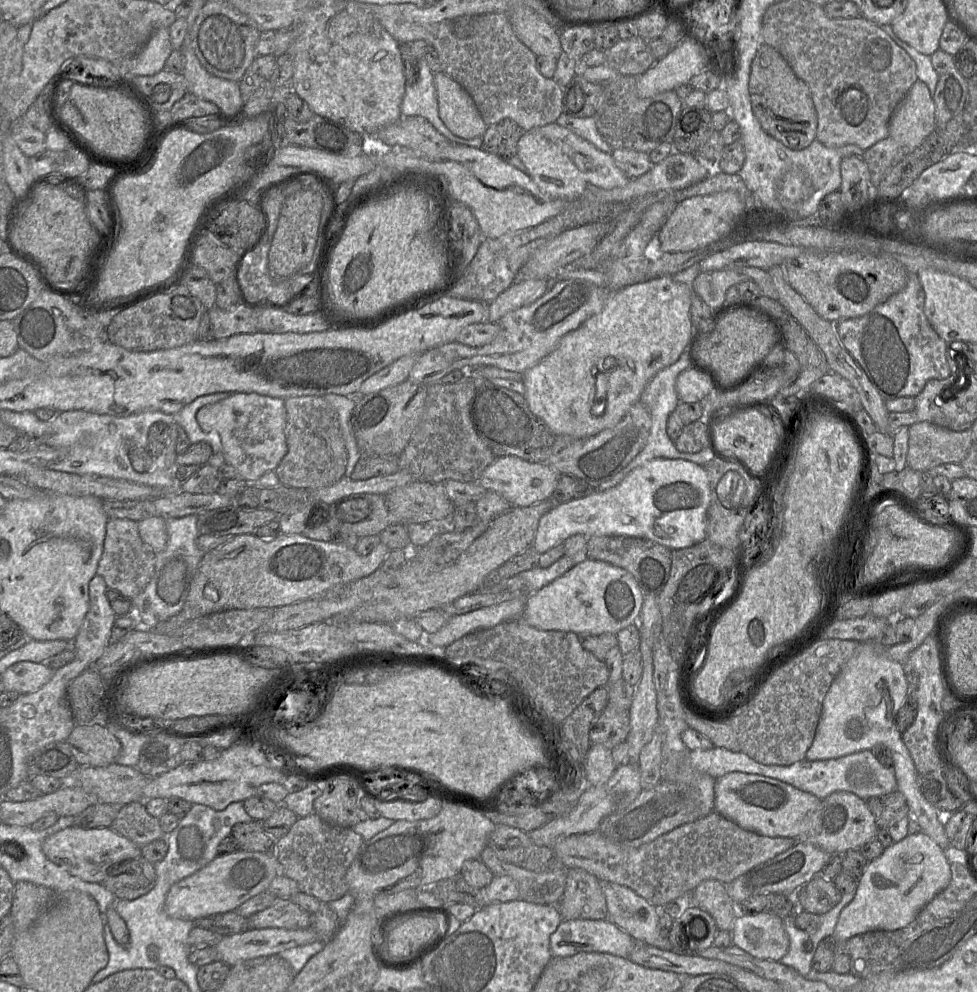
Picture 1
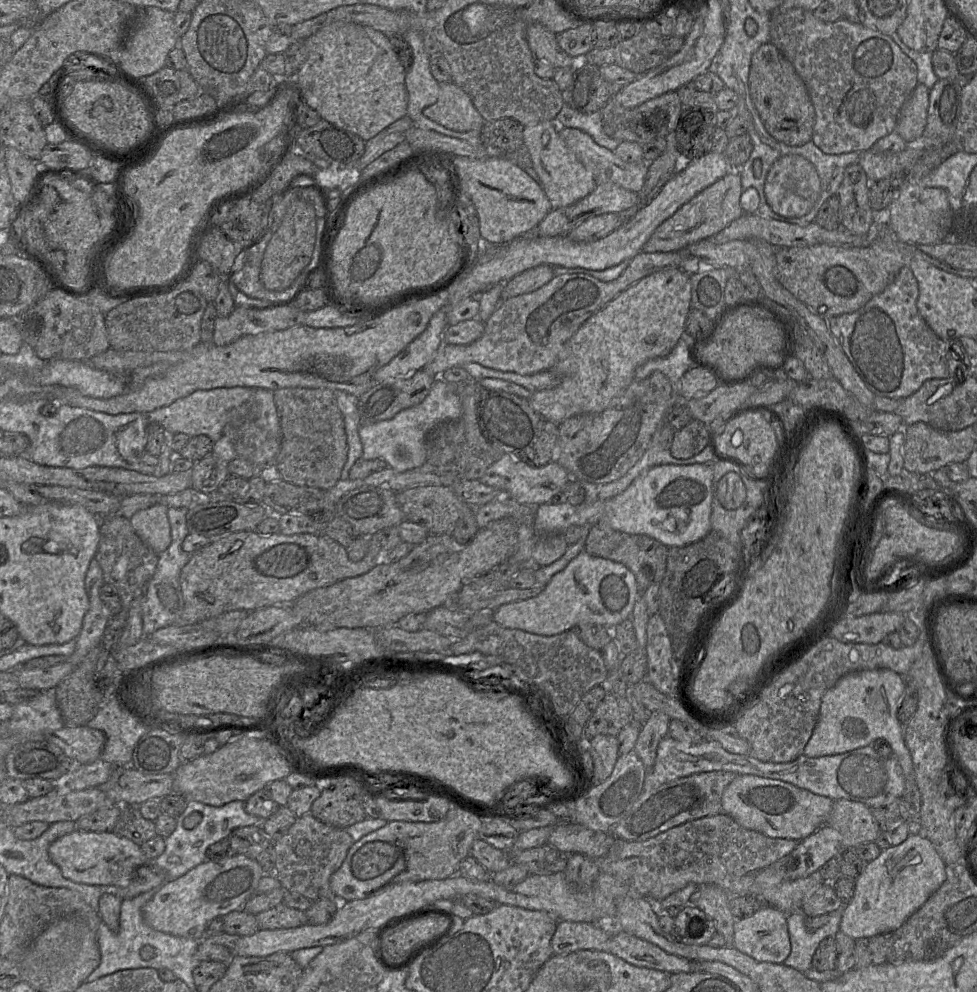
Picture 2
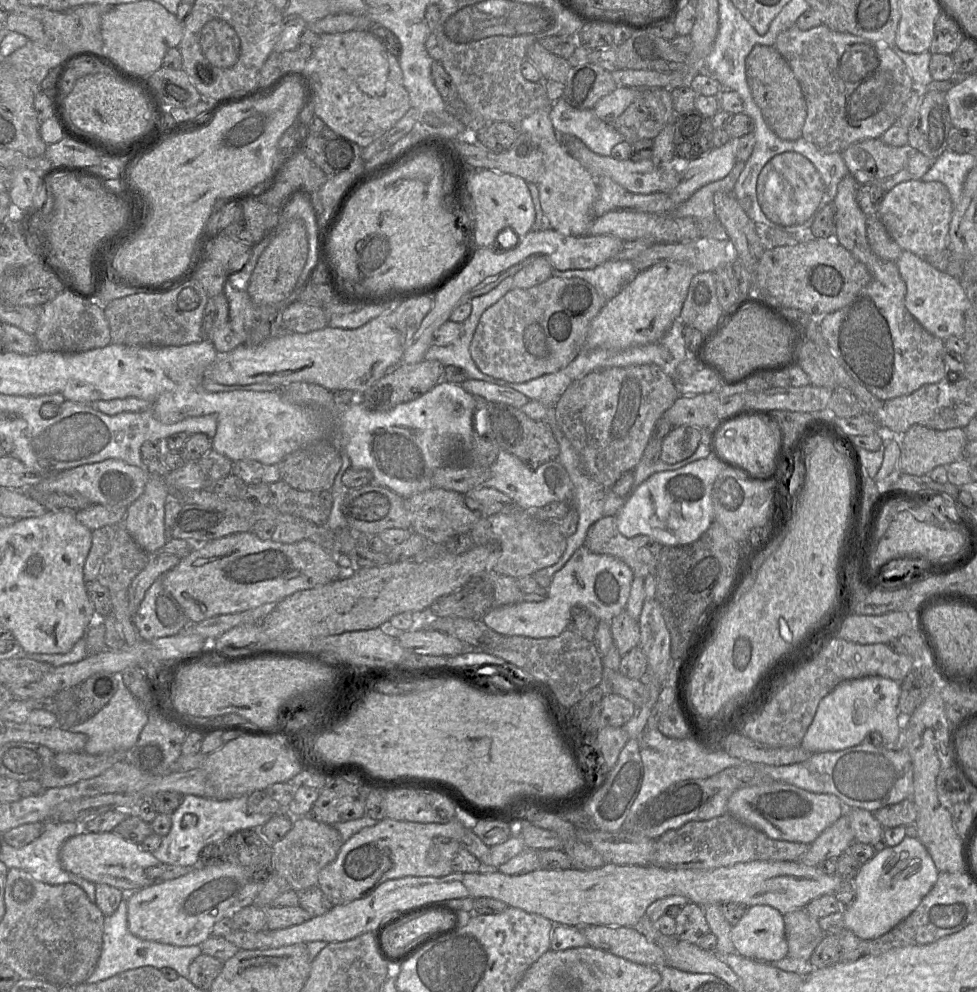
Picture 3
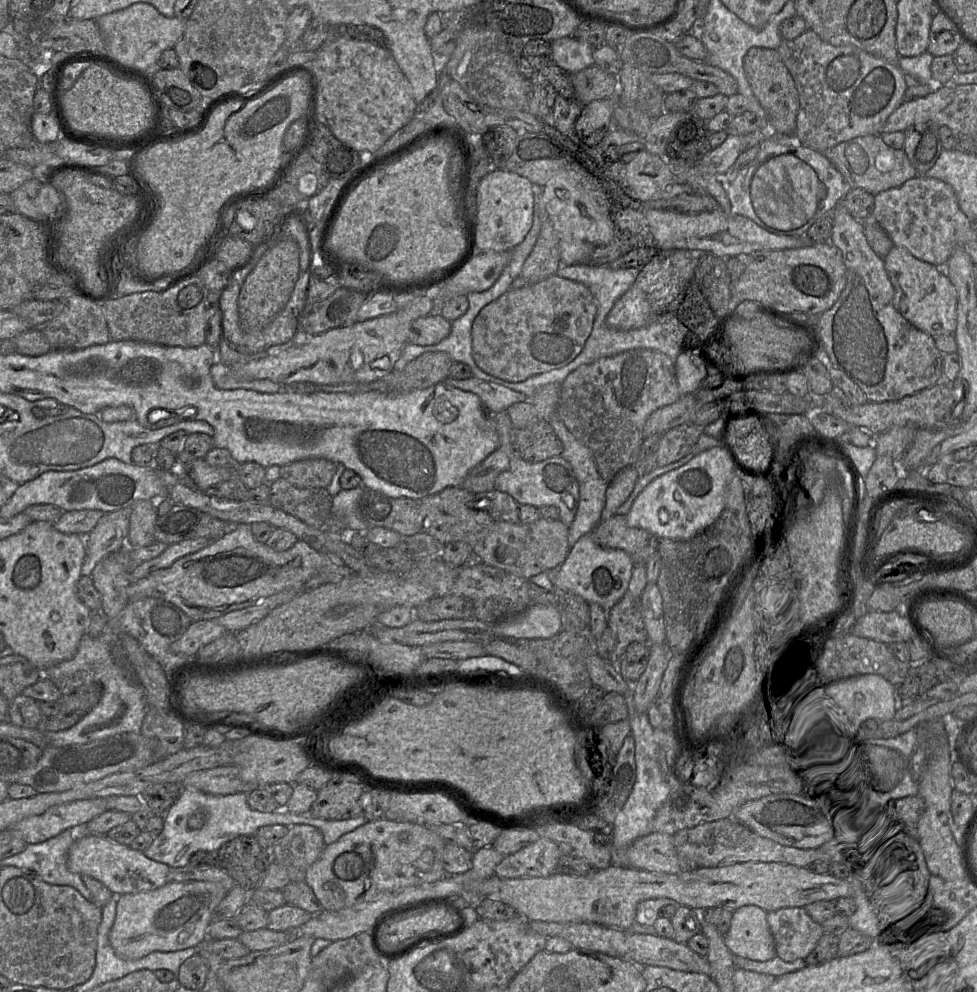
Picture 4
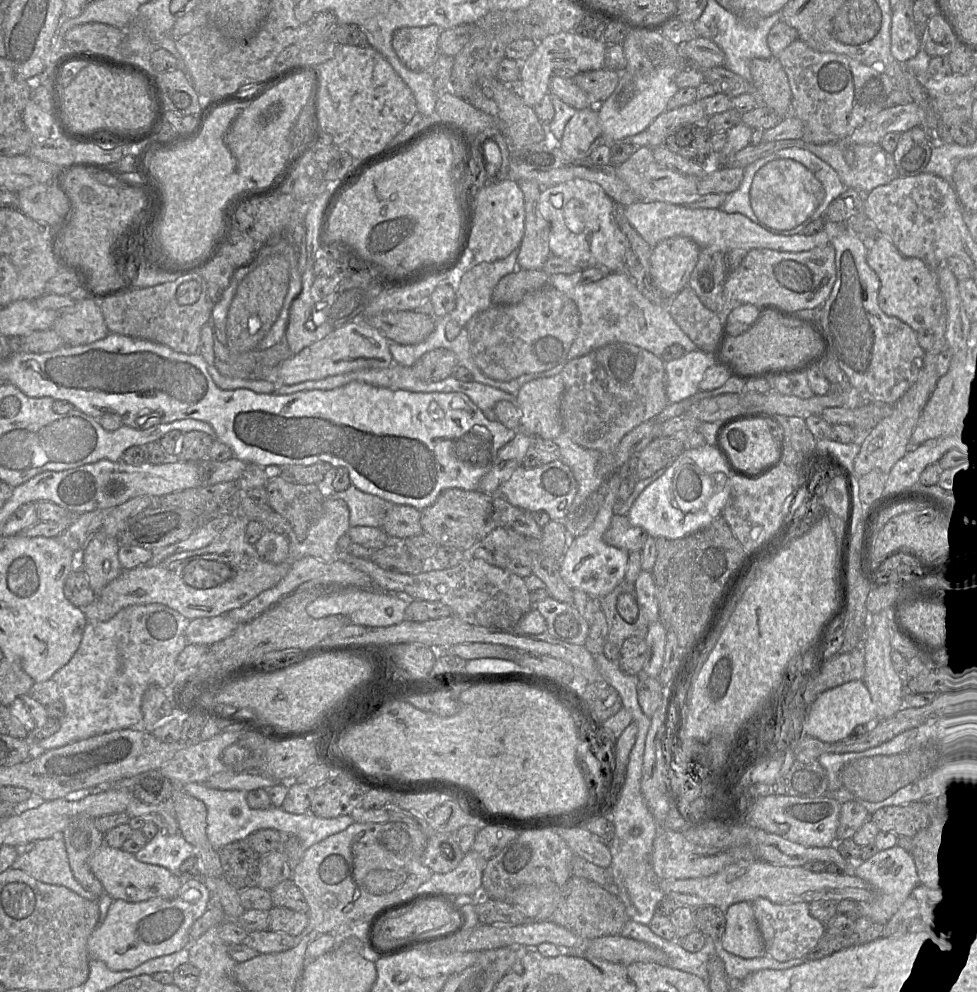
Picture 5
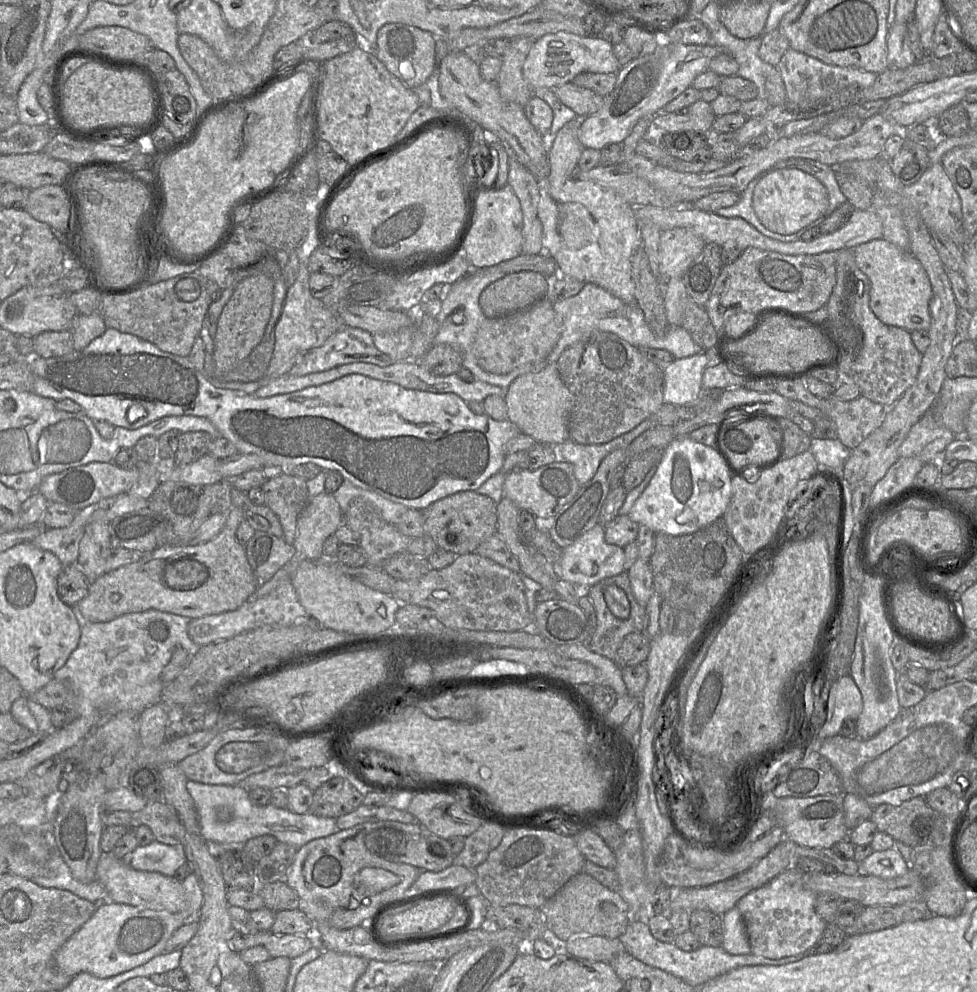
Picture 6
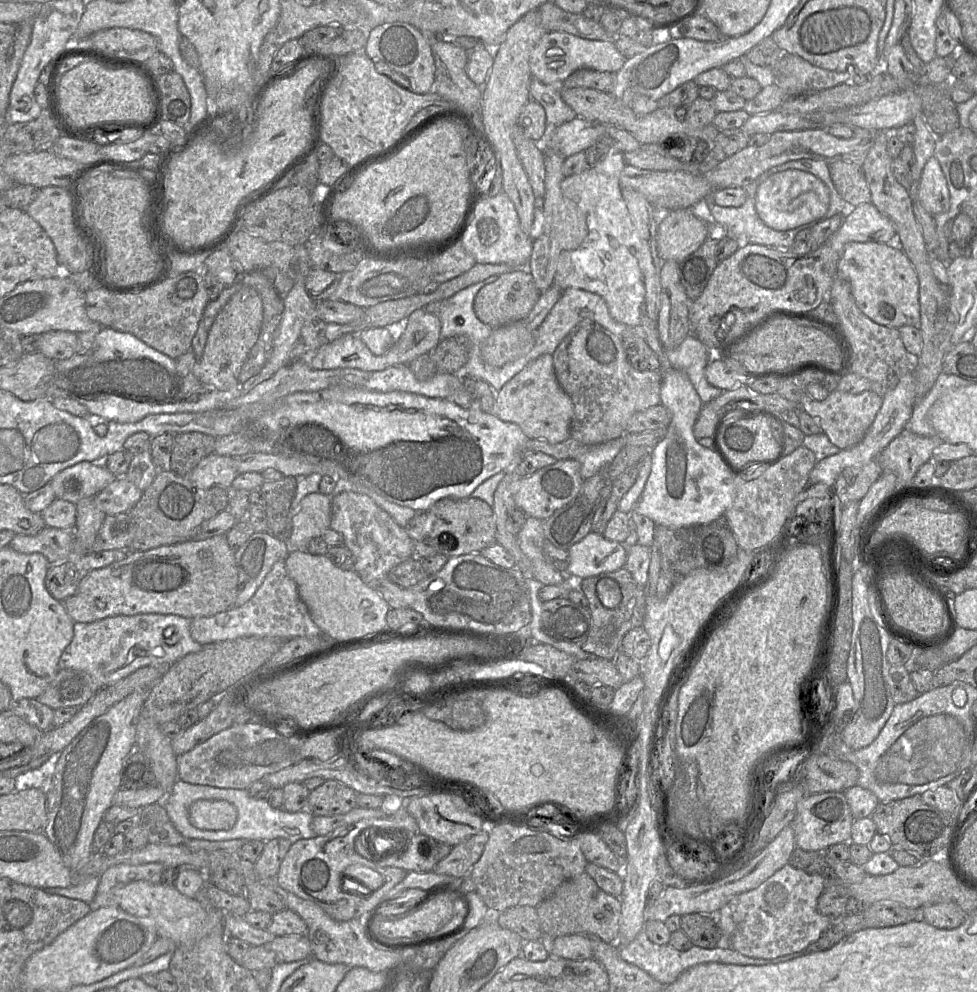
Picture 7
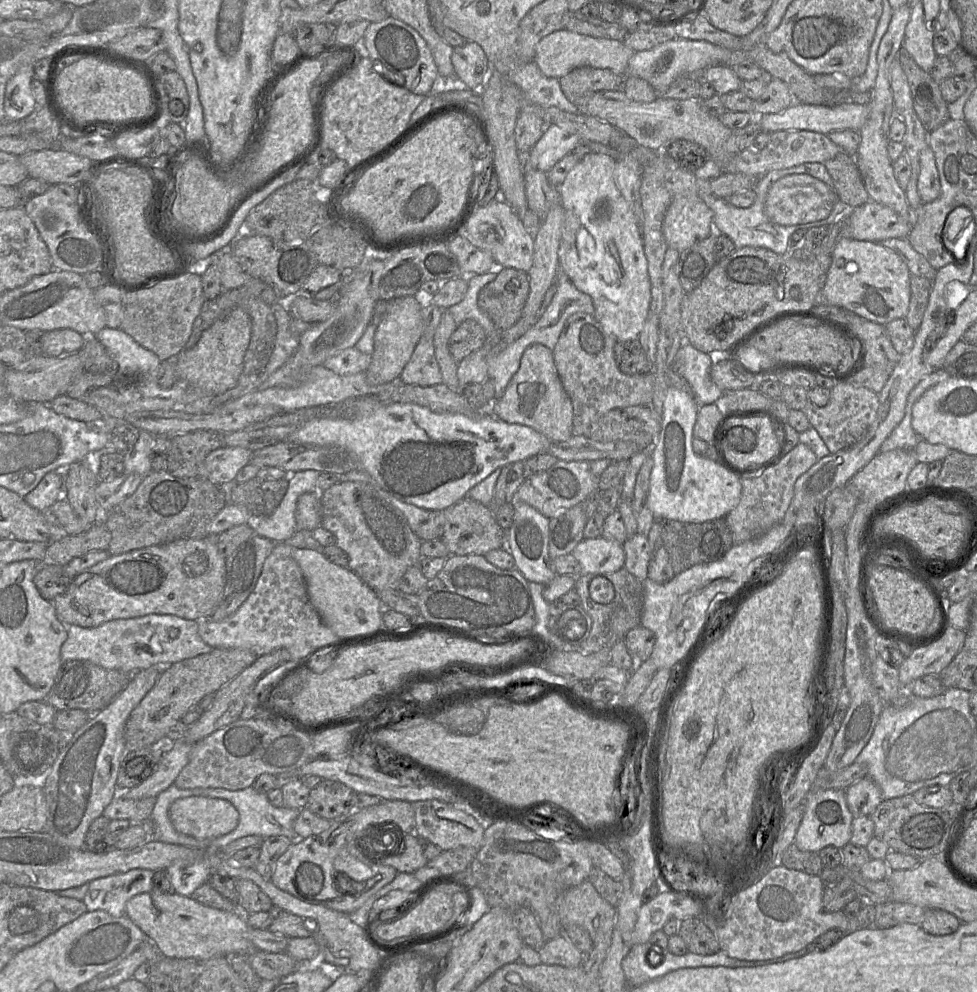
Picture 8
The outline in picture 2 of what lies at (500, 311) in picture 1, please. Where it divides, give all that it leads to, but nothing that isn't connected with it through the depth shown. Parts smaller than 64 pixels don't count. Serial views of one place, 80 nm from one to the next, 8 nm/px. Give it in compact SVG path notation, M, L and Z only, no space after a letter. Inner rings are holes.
M539 265L530 268L504 283L500 302L521 294L533 292L547 284L553 277L553 267L549 265Z

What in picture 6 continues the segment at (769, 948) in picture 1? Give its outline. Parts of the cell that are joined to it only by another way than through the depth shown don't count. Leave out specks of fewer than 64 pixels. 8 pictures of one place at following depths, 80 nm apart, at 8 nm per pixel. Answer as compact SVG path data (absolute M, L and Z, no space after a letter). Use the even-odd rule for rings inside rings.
M736 906L723 914L723 940L721 947L732 955L751 954L745 923Z

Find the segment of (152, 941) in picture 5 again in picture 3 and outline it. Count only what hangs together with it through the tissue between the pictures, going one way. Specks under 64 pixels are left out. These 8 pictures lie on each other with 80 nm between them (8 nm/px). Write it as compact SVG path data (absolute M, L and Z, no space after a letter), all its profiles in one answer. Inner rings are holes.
M223 862L214 866L197 866L179 878L128 892L126 895L128 929L142 940L180 947L200 946L211 936L214 924L225 917L225 912L236 903L240 891L249 882L251 881L244 868Z

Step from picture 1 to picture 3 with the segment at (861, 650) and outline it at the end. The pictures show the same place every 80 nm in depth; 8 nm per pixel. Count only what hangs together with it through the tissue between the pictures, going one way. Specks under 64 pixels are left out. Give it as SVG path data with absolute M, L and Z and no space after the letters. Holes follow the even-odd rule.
M880 676L845 680L818 704L801 747L812 753L839 751L863 743L865 736L877 731L885 741L884 748L903 749L903 718L898 710L900 683Z

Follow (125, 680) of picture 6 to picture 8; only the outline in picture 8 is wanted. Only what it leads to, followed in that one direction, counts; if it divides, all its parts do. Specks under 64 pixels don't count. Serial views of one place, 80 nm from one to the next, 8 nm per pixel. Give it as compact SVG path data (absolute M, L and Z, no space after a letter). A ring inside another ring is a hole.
M148 614L116 619L92 628L66 625L67 639L61 646L61 660L87 660L106 669L134 673L153 666L171 665L212 651L199 635L199 621L176 615Z

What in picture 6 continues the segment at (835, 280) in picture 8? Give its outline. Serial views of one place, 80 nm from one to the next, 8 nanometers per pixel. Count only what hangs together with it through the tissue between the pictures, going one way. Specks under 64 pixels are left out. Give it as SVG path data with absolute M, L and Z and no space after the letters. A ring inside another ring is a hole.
M882 237L855 246L853 255L857 267L870 281L869 305L881 322L909 332L929 329L932 287L922 264L910 251L902 250Z

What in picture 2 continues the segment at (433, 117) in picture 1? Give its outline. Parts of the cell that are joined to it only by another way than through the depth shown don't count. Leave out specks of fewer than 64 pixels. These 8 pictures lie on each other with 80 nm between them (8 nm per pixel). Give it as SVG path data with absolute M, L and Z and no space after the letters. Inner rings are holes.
M410 30L402 36L413 52L413 62L405 76L408 93L407 115L411 117L413 125L418 128L430 129L452 138L467 141L471 145L482 145L480 130L454 131L444 128L423 114L424 109L436 103L439 97L439 83L431 73L429 55L423 45L423 34Z

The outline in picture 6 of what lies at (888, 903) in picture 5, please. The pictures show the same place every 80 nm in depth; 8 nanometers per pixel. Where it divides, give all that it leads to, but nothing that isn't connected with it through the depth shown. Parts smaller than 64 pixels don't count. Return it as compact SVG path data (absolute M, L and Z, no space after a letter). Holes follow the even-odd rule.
M892 847L884 851L874 851L859 863L859 875L892 879L906 874L910 868L910 864Z

